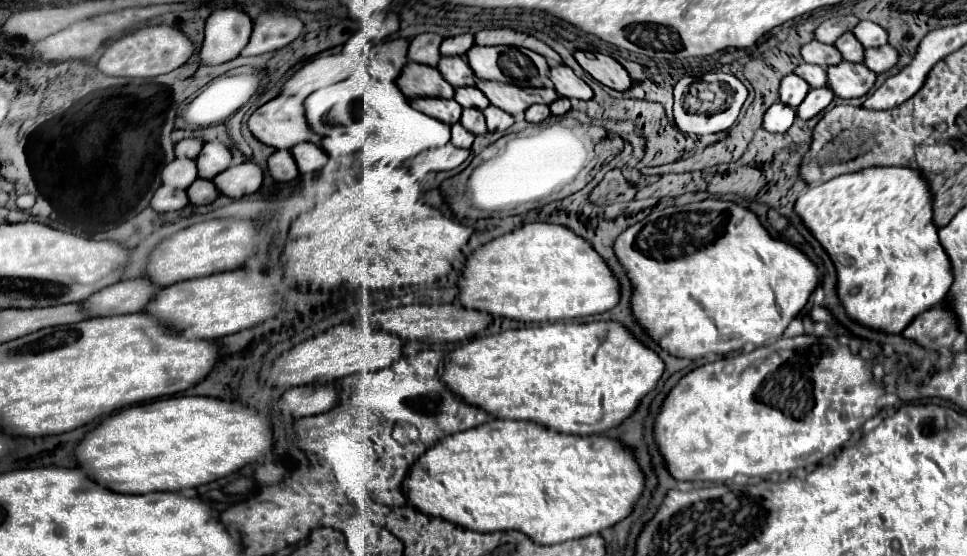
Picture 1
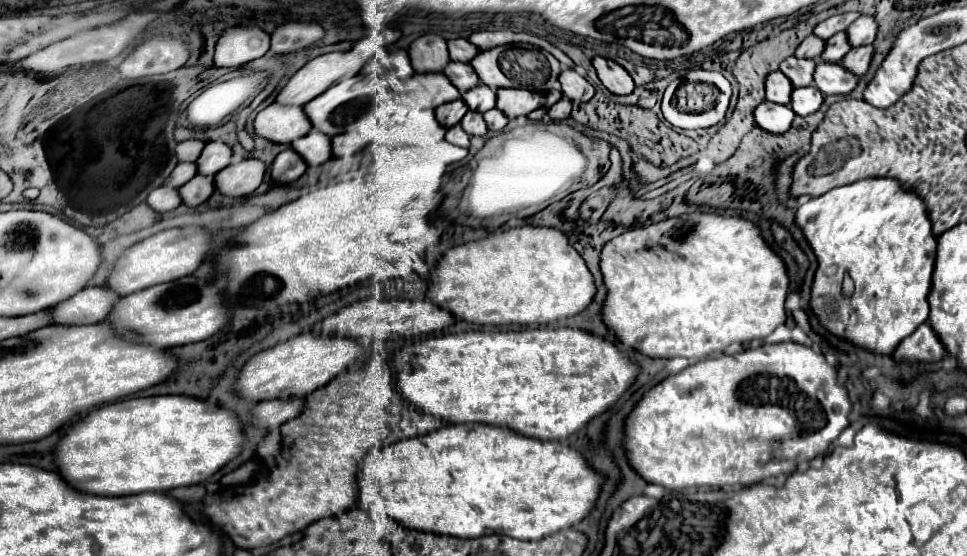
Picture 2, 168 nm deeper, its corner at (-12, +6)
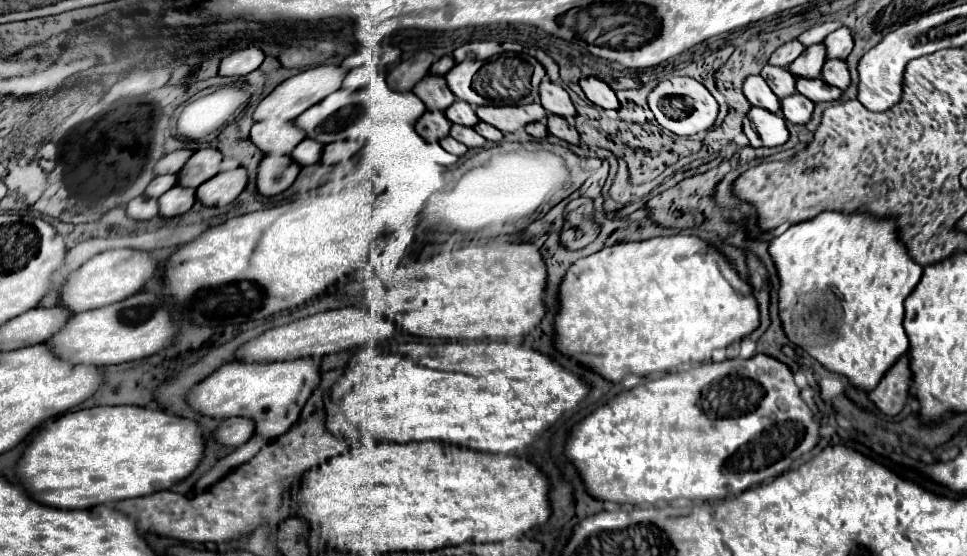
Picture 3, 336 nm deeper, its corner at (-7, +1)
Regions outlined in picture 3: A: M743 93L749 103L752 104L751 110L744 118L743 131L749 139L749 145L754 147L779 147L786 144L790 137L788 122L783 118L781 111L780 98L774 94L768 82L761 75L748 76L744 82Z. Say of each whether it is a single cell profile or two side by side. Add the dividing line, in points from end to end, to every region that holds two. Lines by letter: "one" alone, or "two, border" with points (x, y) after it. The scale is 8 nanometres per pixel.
A: two, border (752, 107), (757, 106), (779, 113)

